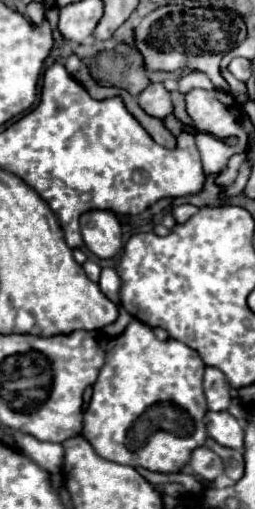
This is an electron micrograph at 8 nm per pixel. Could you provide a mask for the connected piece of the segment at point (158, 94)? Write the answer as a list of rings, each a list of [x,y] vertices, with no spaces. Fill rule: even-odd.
[[[163,83],[147,85],[145,91],[137,97],[137,103],[147,115],[159,117],[159,119],[163,119],[165,115],[169,115],[173,111],[169,91],[163,87]]]

